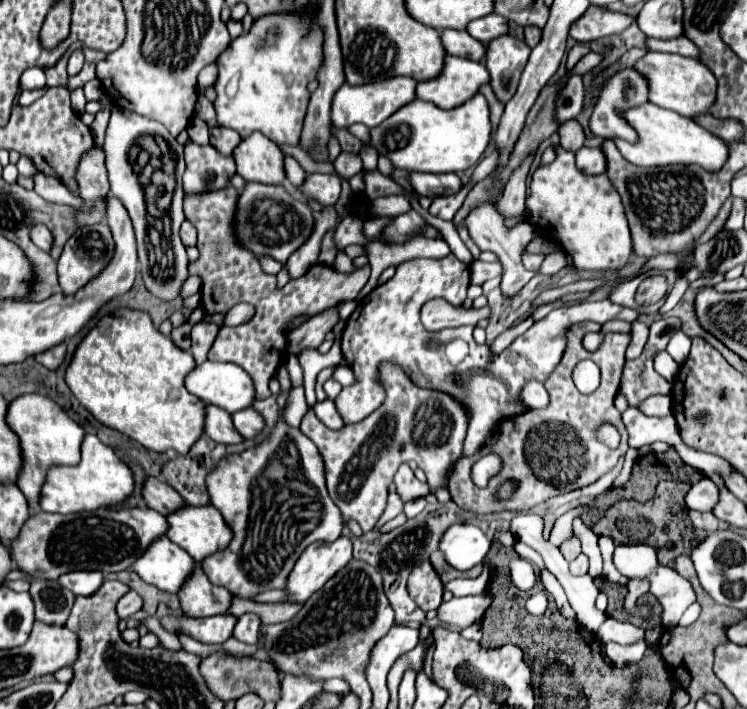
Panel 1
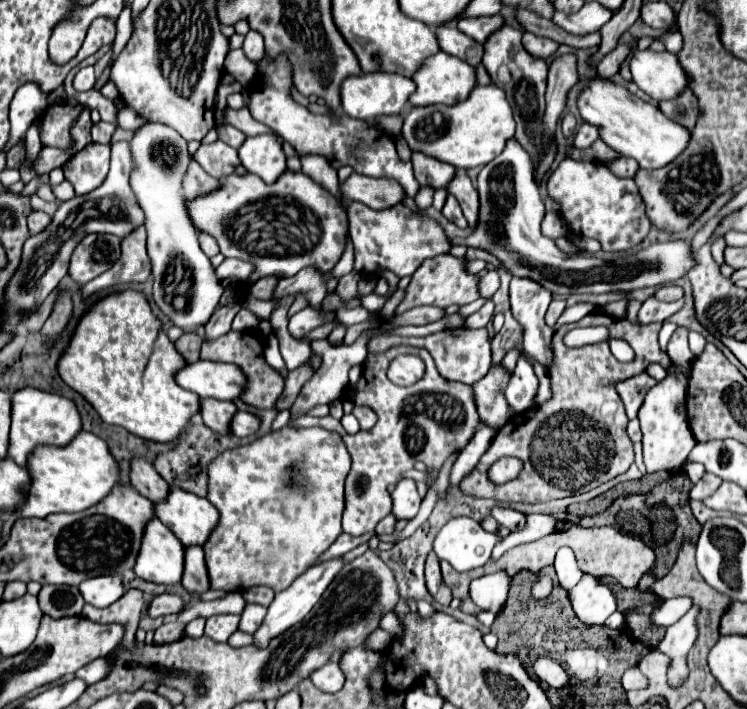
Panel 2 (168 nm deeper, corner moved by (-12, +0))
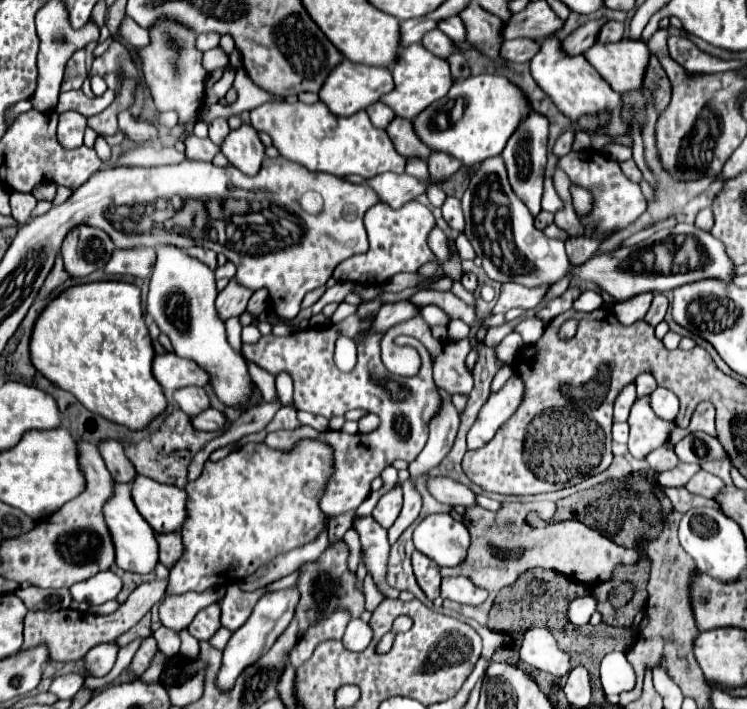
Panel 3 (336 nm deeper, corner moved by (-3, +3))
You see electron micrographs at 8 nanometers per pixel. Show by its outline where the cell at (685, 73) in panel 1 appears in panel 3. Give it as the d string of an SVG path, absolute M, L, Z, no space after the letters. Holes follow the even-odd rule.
M623 39L617 43L595 43L585 51L585 57L617 93L627 93L643 87L651 51L643 41Z

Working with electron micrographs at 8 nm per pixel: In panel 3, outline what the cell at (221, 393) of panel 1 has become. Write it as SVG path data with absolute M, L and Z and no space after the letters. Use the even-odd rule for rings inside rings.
M175 353L157 355L153 361L153 375L165 391L177 391L183 387L205 387L209 373L191 359L177 357Z

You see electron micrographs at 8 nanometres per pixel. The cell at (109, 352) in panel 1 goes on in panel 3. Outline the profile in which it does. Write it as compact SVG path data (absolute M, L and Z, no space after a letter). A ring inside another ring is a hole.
M99 281L65 289L39 315L31 337L31 361L57 387L73 393L95 415L131 431L143 431L167 409L151 365L153 341L143 321L141 291L133 283Z

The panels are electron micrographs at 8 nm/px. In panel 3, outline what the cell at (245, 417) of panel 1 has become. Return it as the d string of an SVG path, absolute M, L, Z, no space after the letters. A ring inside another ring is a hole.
M213 407L199 413L199 417L193 417L193 425L199 431L221 431L225 427L225 421L225 415Z

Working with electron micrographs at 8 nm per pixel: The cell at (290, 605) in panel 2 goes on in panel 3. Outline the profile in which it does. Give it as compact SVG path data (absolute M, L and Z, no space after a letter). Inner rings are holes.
M295 587L271 591L271 593L267 593L267 595L263 595L263 597L259 599L259 603L255 605L255 609L253 609L251 617L247 619L247 623L245 623L243 627L239 627L239 629L231 635L231 639L229 639L225 651L223 651L223 665L221 665L221 671L219 671L219 675L217 675L217 683L219 683L221 689L231 689L231 685L235 683L235 677L241 673L241 669L243 669L245 665L253 665L261 655L265 655L265 653L271 649L273 641L275 641L275 639L287 629L287 625L291 623L291 619L293 619L293 615L295 615L297 603L299 603L299 591L297 591Z

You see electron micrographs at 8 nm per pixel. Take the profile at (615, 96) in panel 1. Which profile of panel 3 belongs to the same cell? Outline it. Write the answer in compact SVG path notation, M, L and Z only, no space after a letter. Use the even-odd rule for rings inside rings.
M567 131L567 133L563 133L563 135L557 139L557 143L555 143L553 151L555 151L559 157L567 155L567 153L573 149L573 139L575 139L575 133L573 133L573 131Z

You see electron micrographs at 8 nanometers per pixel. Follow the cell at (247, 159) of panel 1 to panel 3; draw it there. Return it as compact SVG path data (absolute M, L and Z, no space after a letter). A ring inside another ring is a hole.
M243 123L239 129L231 131L225 137L221 153L245 175L257 175L265 159L265 145L253 127L249 123Z

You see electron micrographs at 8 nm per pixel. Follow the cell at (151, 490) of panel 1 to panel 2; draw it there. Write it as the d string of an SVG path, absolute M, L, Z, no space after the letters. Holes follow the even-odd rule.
M142 458L130 460L130 484L136 492L146 496L150 502L160 502L168 494L168 484L160 474L154 470L152 464L144 462Z

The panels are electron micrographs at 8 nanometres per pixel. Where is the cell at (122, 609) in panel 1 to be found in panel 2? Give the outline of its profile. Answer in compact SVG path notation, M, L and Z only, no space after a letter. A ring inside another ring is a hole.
M160 594L156 596L150 606L146 608L146 614L156 618L156 616L166 616L166 614L180 614L184 610L184 600L176 594Z

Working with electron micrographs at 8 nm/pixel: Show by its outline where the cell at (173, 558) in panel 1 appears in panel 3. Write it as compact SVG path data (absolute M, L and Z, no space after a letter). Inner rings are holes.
M123 483L115 485L115 497L111 501L107 501L105 515L107 515L107 527L111 529L111 535L115 537L117 567L131 571L131 573L139 573L139 575L153 573L159 563L159 543L157 543L157 537L155 537L155 531L151 529L151 525L147 525L143 515L135 509L129 485L123 485Z

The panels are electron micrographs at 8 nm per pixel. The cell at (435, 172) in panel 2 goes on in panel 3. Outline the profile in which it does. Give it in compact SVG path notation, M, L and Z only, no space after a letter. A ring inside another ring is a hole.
M401 117L393 119L393 123L387 127L387 135L393 141L397 153L401 153L405 159L429 159L431 149L427 149L427 145L423 145L419 137L415 137L415 131L411 129L409 121L403 121Z

